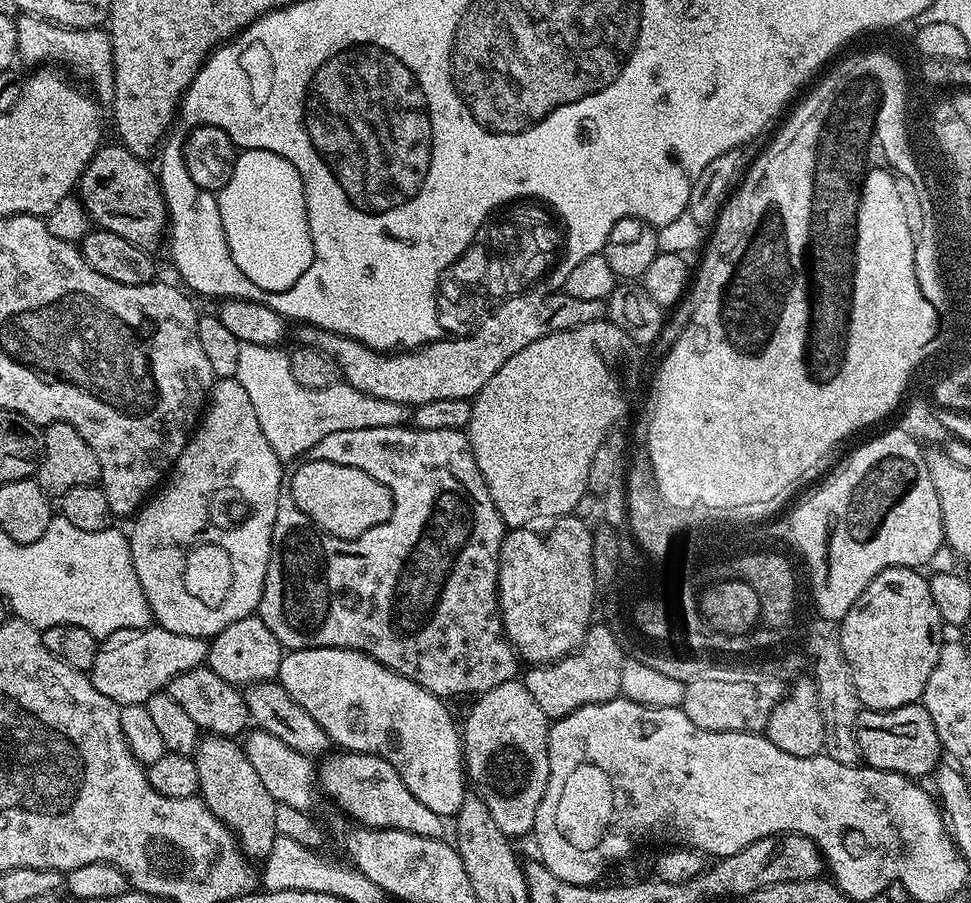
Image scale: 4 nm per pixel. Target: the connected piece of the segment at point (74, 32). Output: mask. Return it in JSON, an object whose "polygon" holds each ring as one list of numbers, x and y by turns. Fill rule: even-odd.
{"polygon":[[27,14,17,15,15,21,16,37,18,38,16,50,21,61,25,60,28,64,36,64,32,66,65,64,65,66,60,66,65,69,73,68,85,80,83,83,91,89,97,101,111,102,114,98,112,41,103,27,62,28,58,24,53,24,51,20,41,20,39,16]]}

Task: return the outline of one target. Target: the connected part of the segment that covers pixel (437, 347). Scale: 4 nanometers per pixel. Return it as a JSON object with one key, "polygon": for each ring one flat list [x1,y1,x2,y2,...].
{"polygon":[[540,290,540,300,528,300,523,294,512,294,508,298,512,304,506,301,508,308,500,312,500,324,492,320,492,332,500,332,500,336,492,336,492,340,504,340,508,348,472,348,472,344,452,344,447,338,441,338,433,344,425,344,423,348,385,354,367,348,357,340,332,336,330,351,340,363,343,383,374,398,409,406,450,398,466,400,475,398,482,386,494,378,498,366,502,366,506,358,518,354,522,346,530,346,530,342,551,332,574,330,578,326,586,326,586,322,603,320,606,316,605,301,570,298,562,290]]}

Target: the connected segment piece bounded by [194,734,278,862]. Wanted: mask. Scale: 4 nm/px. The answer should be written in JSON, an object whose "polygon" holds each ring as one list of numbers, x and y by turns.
{"polygon":[[205,735,197,744,194,759,198,766,199,795,204,804,235,834,240,851,247,859,260,862,270,854,278,835,276,811,278,805,262,786,254,766,246,758,243,747,233,737]]}

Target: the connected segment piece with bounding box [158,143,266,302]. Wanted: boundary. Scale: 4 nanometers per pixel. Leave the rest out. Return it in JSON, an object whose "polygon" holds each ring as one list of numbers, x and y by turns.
{"polygon":[[165,143,159,149,158,179,164,201,168,207,170,235,166,240,166,249,172,255,172,264,176,272,189,284,187,287,200,296,217,296,217,301,226,300,264,300,265,292,256,288,234,262,228,249,228,243,222,230,222,218,219,217,217,197,204,192,194,182,182,178,182,148,179,143]]}

